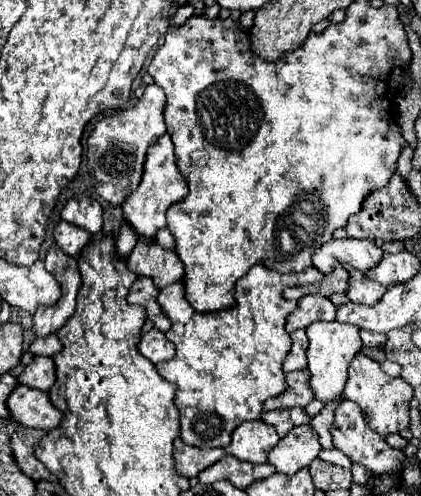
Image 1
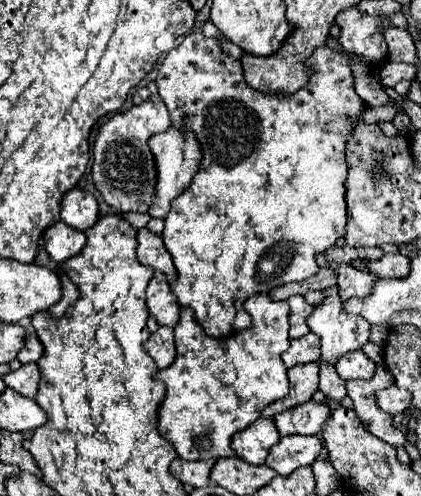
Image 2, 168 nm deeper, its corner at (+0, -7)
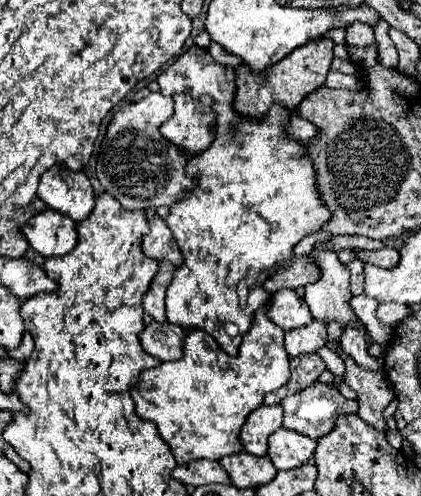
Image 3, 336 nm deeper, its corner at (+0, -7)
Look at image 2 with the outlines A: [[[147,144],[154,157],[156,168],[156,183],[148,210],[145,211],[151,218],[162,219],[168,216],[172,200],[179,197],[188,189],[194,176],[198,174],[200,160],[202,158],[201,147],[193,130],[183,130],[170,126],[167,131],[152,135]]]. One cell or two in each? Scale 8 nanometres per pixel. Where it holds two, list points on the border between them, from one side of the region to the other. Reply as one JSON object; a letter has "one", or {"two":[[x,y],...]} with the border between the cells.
{"A":"one"}

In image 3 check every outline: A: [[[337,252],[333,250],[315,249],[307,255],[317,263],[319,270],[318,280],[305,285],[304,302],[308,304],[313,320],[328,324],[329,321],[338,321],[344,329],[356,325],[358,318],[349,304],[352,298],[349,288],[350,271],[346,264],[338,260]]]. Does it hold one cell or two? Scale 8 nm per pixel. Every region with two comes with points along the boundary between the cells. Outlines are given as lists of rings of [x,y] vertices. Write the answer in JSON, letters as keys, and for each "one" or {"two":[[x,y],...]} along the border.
{"A":"one"}

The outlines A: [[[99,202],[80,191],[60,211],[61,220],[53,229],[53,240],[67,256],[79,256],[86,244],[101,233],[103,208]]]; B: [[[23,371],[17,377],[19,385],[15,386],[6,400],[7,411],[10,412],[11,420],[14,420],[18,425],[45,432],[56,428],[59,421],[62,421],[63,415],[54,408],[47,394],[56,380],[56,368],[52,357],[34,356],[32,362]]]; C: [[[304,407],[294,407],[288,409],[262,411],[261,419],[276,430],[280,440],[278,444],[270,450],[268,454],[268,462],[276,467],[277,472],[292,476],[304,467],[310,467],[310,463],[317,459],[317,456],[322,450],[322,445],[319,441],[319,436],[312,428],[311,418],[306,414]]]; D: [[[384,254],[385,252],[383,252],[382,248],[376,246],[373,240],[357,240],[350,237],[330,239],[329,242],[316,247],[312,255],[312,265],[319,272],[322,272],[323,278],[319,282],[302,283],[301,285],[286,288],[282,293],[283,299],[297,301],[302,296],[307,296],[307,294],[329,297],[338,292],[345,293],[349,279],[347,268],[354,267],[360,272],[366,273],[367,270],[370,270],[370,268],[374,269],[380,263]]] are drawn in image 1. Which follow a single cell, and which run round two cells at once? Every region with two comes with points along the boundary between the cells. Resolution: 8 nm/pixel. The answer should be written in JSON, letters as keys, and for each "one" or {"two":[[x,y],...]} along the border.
{"A":{"two":[[61,219],[84,227],[93,236]]},"B":{"two":[[19,385],[23,384],[34,387],[46,393]]},"C":{"two":[[310,425],[295,425],[281,437]]},"D":{"two":[[346,268],[342,264],[336,264],[328,272],[322,274]]}}

